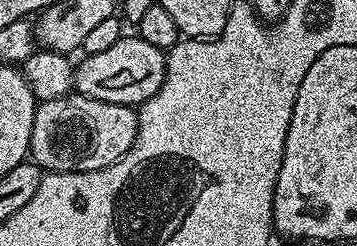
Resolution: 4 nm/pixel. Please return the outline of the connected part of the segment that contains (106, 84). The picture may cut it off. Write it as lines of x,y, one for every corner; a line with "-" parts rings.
127,34
116,45
104,49
104,53
87,55
75,66
73,90
84,97
109,103
141,105
151,99
164,85
166,76
166,52
148,45
137,34

